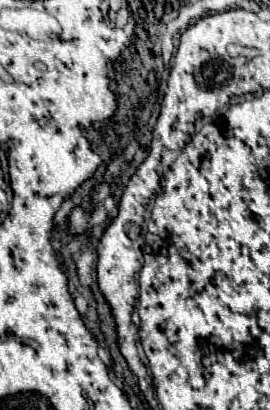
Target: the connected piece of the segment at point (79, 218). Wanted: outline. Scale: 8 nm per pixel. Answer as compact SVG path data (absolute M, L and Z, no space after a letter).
M76 208L76 210L70 214L70 232L72 232L72 234L84 232L86 226L88 226L88 222L90 222L90 214L88 214L86 210L82 210L82 208Z

